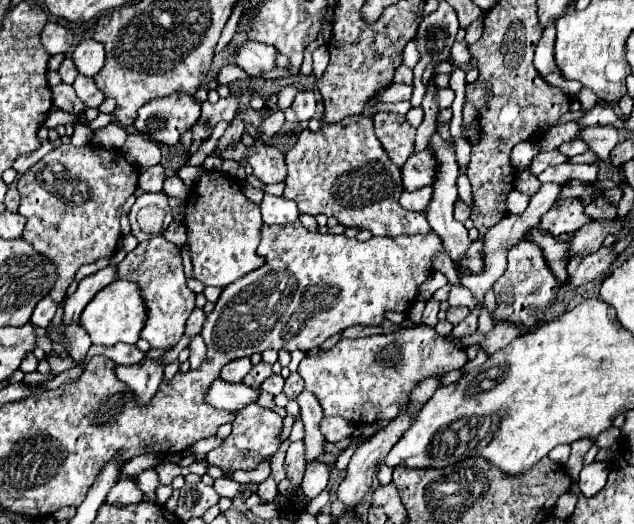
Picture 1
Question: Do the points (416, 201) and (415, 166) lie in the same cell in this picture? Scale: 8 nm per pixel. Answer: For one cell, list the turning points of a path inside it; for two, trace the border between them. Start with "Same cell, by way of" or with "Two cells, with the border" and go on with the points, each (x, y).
Two cells, with the border (403, 191), (415, 192), (416, 190), (419, 190), (420, 188), (425, 188), (426, 186), (431, 187)

